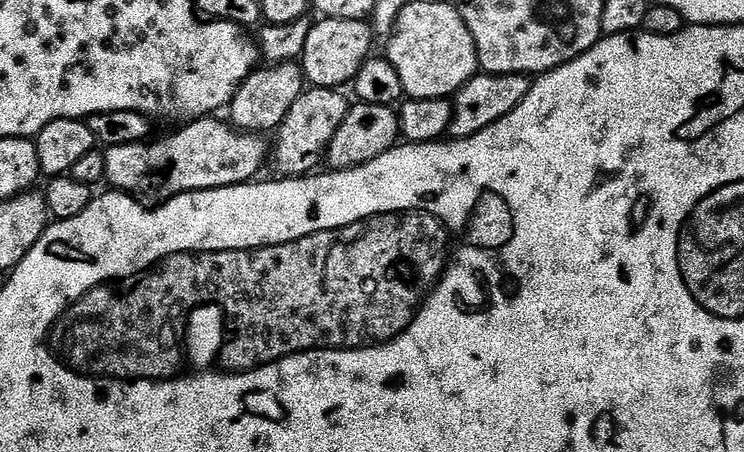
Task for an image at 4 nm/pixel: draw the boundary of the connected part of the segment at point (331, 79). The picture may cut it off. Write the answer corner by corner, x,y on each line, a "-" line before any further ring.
317,19
310,30
310,38
306,38
302,57
305,81
313,88
340,90
351,85
360,67
373,55
372,40
374,41
374,29
367,19

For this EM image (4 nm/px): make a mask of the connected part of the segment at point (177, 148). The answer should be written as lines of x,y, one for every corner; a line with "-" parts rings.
197,118
177,127
180,129
173,136
107,149
104,152
107,183
129,194
139,193
139,188
169,188
169,193
179,194
255,181
264,160
266,164
269,159
269,141
267,144
263,135
242,132
231,123
223,124
216,119
220,118

